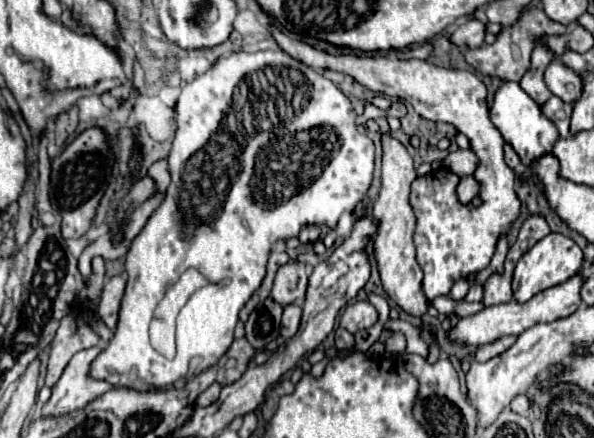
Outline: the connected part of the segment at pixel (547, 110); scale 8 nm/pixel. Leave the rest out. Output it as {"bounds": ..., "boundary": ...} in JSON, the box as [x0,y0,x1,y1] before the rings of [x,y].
{"bounds":[542,95,572,139],"boundary":[[[552,95],[552,97],[542,105],[542,113],[544,113],[544,115],[558,127],[562,139],[566,139],[566,135],[570,135],[568,125],[570,125],[572,103],[564,103],[564,101],[558,99],[556,95]]]}

